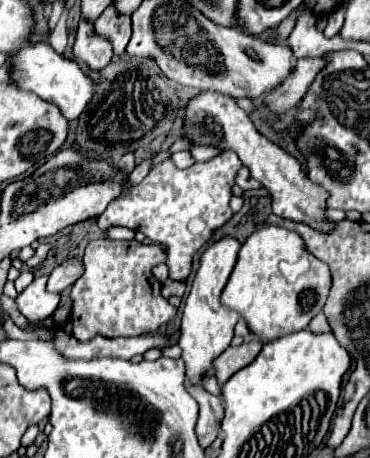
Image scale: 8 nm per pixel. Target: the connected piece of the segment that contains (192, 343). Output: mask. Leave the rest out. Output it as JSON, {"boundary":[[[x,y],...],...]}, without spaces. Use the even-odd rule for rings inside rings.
{"boundary":[[[222,238],[220,242],[210,246],[200,258],[200,268],[196,272],[192,292],[186,300],[182,328],[180,328],[182,334],[180,334],[180,342],[178,342],[178,346],[182,348],[182,360],[186,364],[186,376],[188,376],[190,384],[200,384],[204,376],[214,374],[214,368],[212,368],[214,358],[218,358],[232,342],[234,326],[236,326],[240,314],[222,306],[220,294],[236,264],[238,250],[240,250],[240,244],[234,238]]]}

